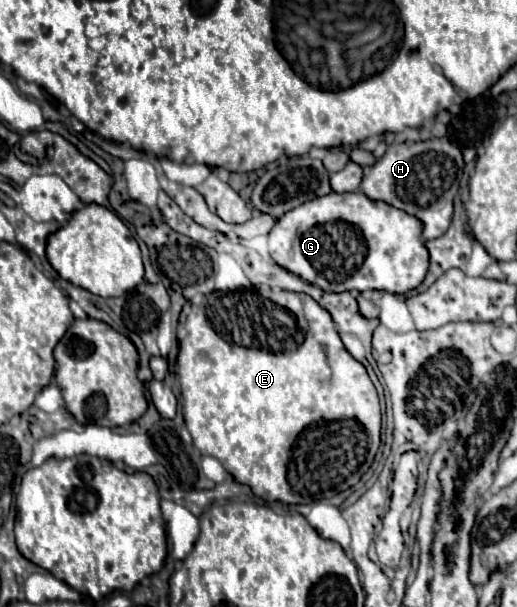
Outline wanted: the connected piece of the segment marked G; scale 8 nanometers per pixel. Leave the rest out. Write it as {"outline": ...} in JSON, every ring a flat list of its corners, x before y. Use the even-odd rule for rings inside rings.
{"outline":[[331,191,323,199,313,199,311,203,301,203,295,211,287,211,287,215,283,215,283,219,279,219,269,233,269,253,281,267,297,273,301,279,321,289,331,289,337,293,351,289,377,289,403,295,423,283,429,267,429,255,421,231,423,223,419,219,387,203,367,199,363,191,347,195],[345,233,363,235,367,243,367,255,363,261,359,255,347,255]]}

